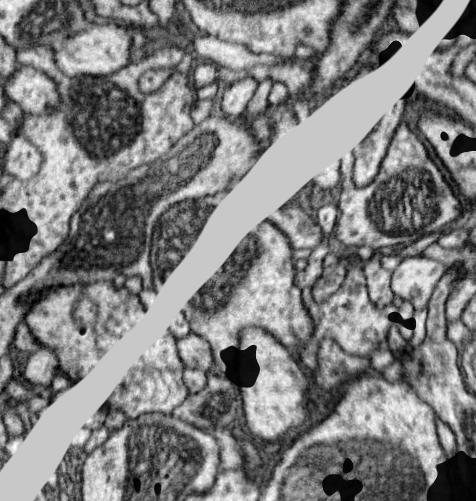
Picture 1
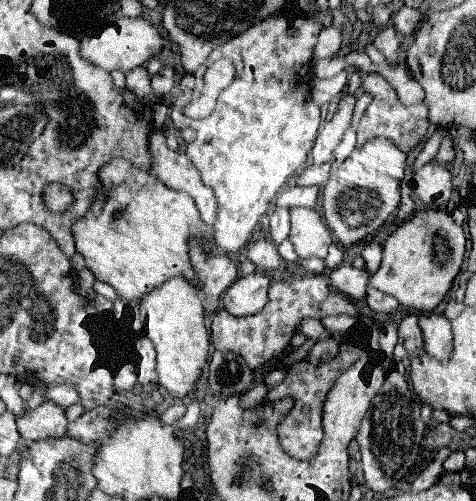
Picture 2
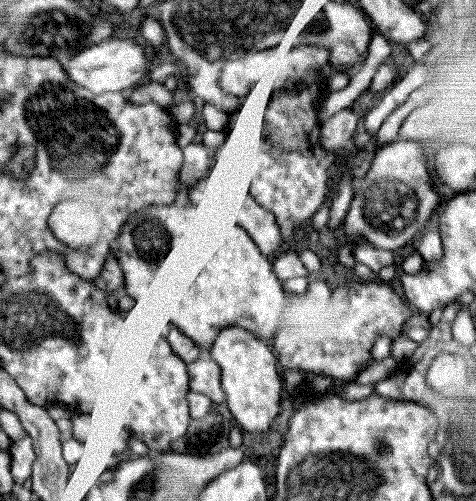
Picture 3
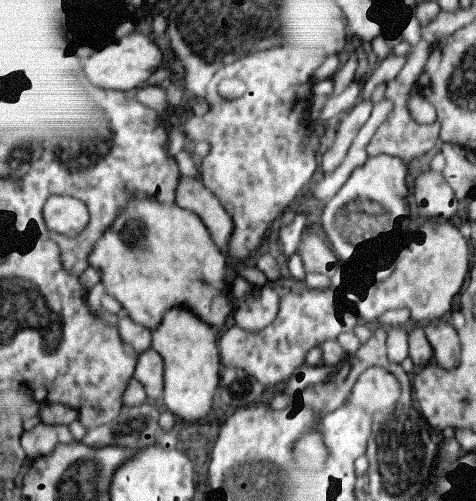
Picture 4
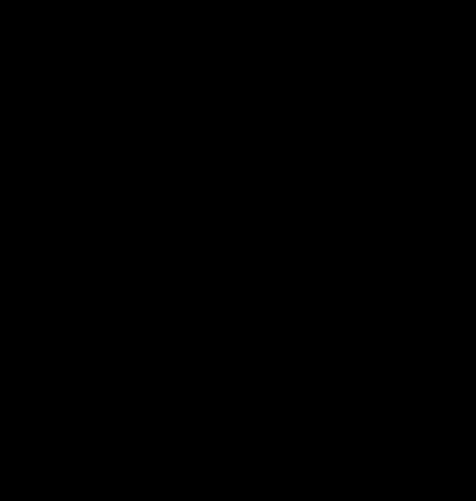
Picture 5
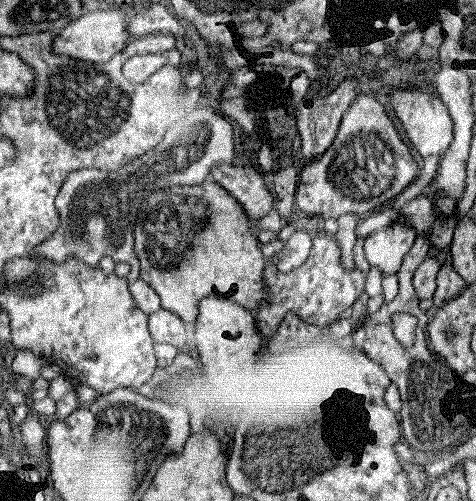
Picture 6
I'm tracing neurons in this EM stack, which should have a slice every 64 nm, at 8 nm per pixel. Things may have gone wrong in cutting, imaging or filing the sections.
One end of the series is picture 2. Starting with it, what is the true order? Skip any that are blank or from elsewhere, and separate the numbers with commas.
2, 4, 3, 6, 1

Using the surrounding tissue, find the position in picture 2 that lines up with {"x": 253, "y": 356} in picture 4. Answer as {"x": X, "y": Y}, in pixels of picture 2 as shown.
{"x": 246, "y": 339}

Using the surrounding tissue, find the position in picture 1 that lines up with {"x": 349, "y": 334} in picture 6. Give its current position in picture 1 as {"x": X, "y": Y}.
{"x": 386, "y": 367}

